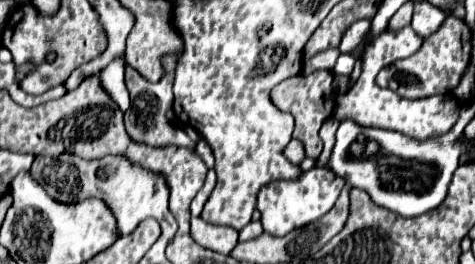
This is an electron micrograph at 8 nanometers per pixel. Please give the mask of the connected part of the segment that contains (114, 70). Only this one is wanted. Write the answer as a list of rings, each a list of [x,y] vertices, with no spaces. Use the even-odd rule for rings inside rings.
[[[122,59],[112,61],[104,71],[100,71],[100,83],[102,83],[102,89],[108,93],[108,97],[120,107],[120,111],[126,111],[130,107],[128,89],[124,85],[124,63],[122,63]]]

